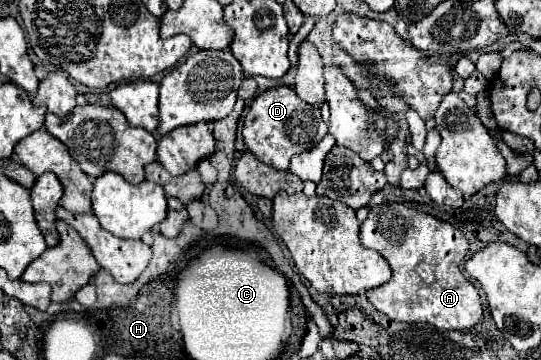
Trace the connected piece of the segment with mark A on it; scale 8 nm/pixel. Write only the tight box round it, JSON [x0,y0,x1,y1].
[359,203,483,331]

